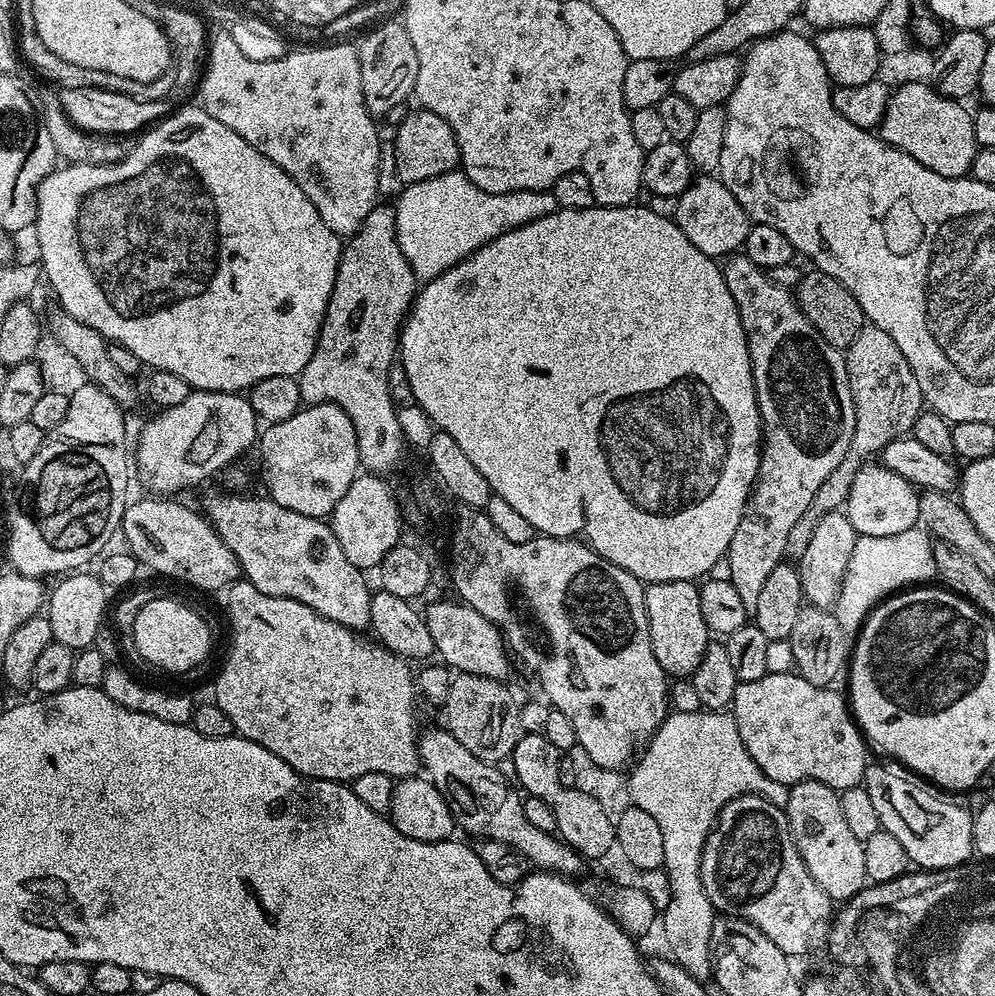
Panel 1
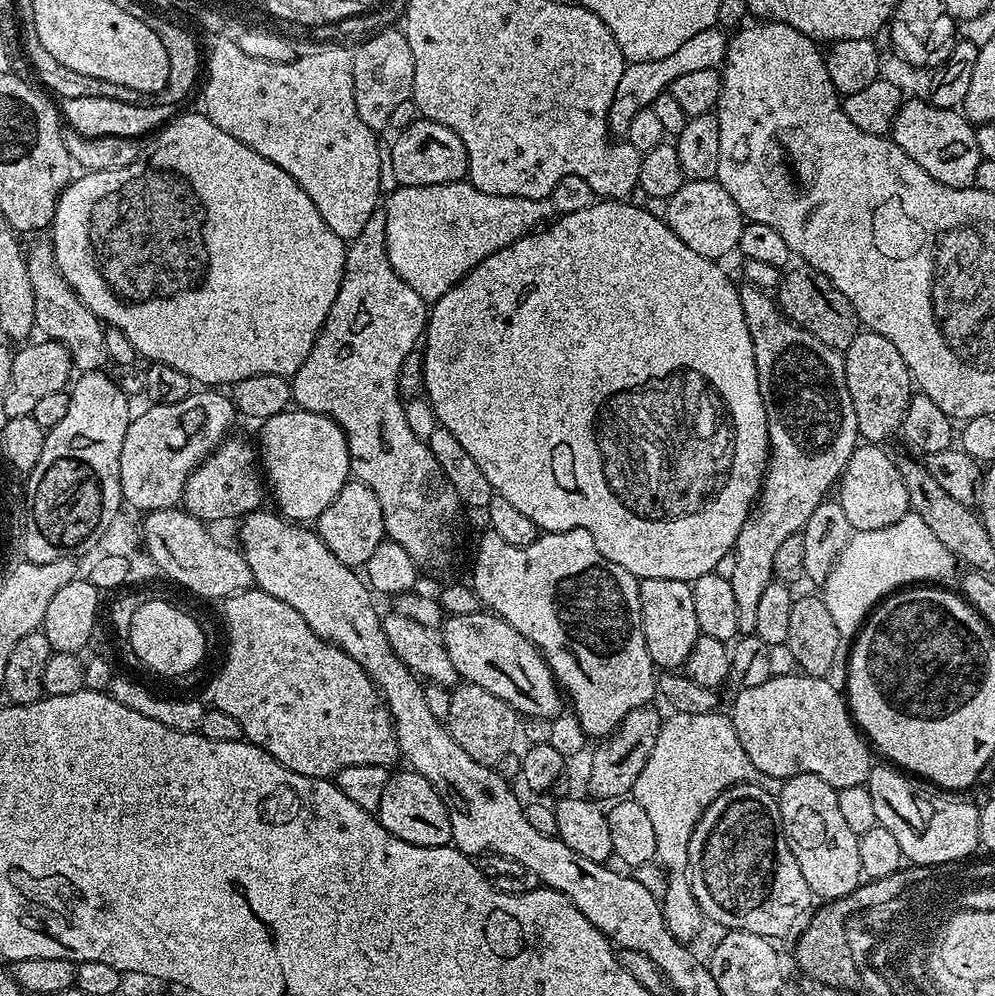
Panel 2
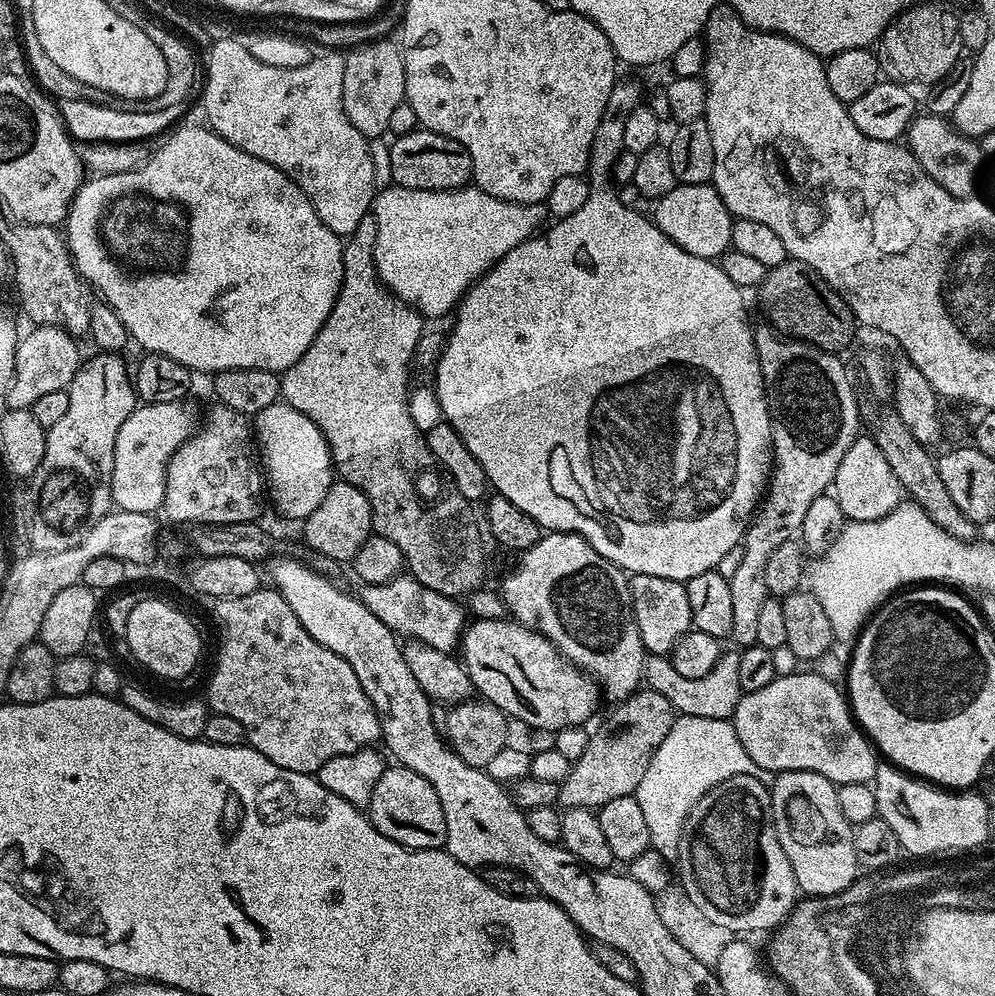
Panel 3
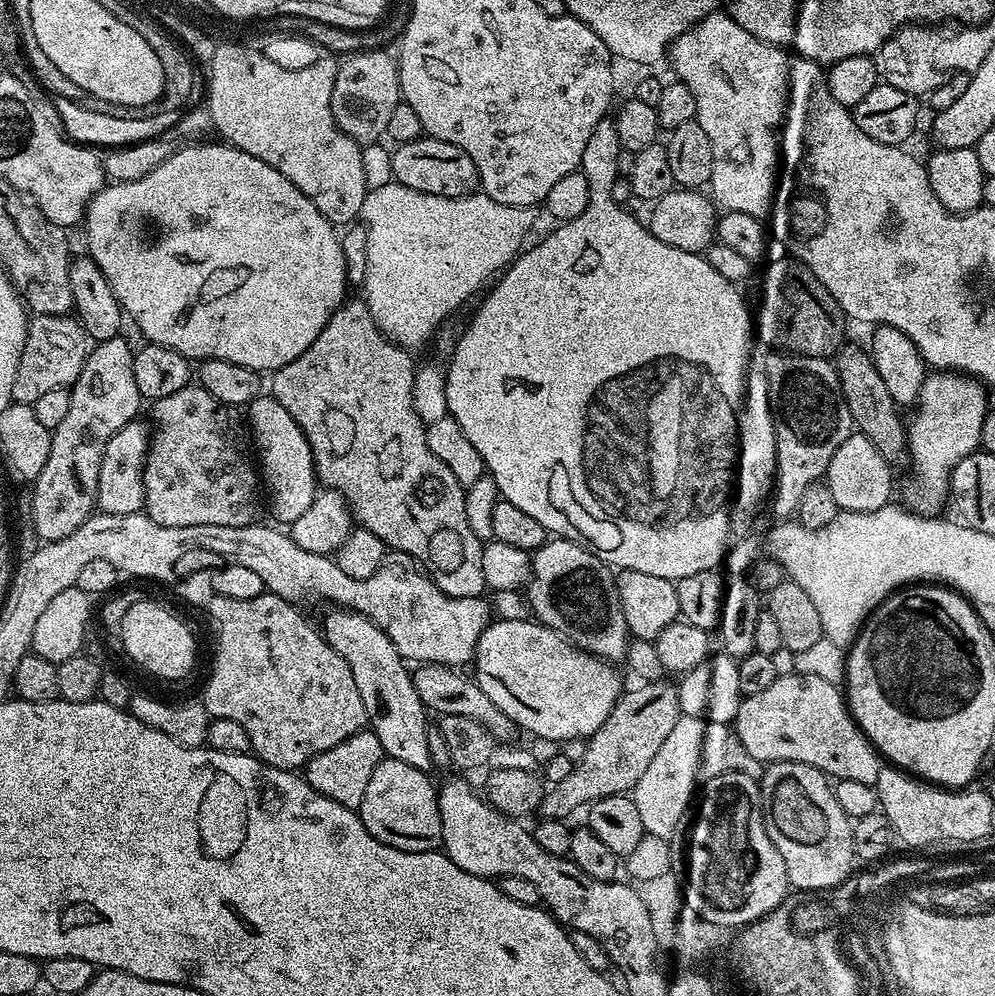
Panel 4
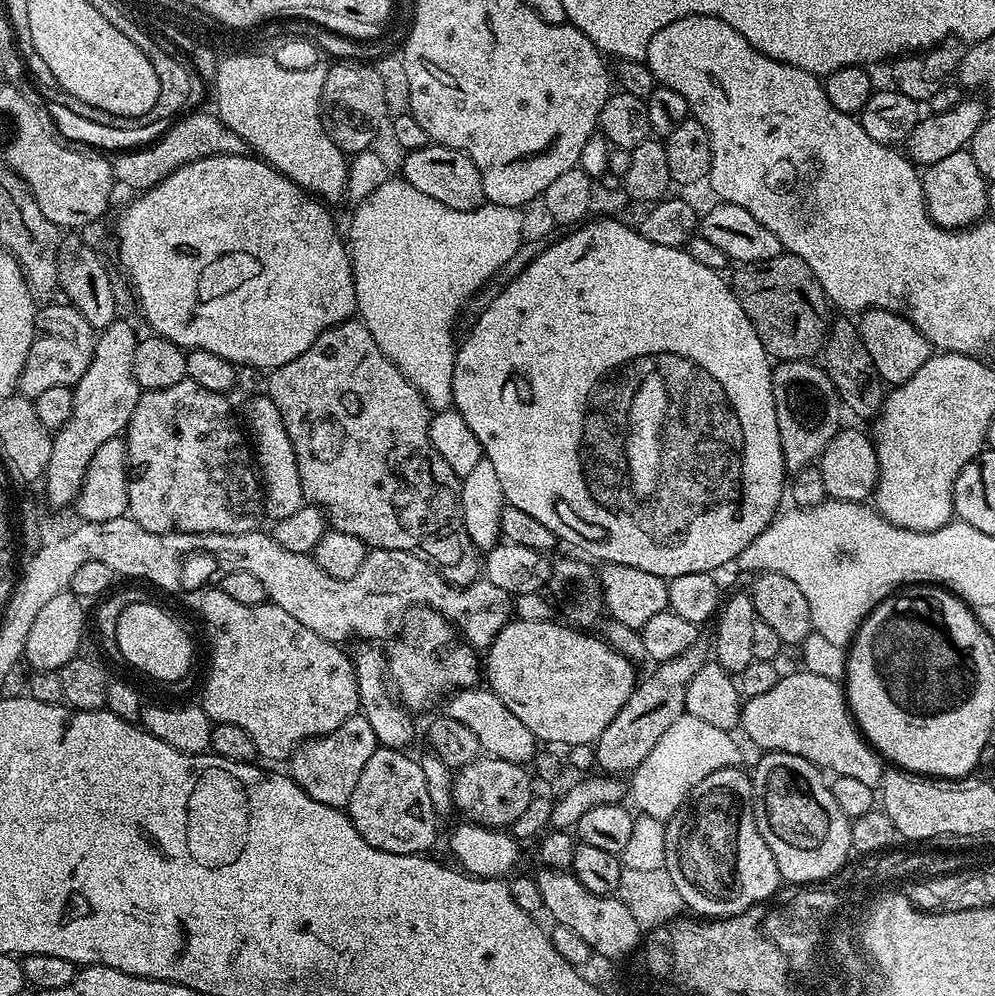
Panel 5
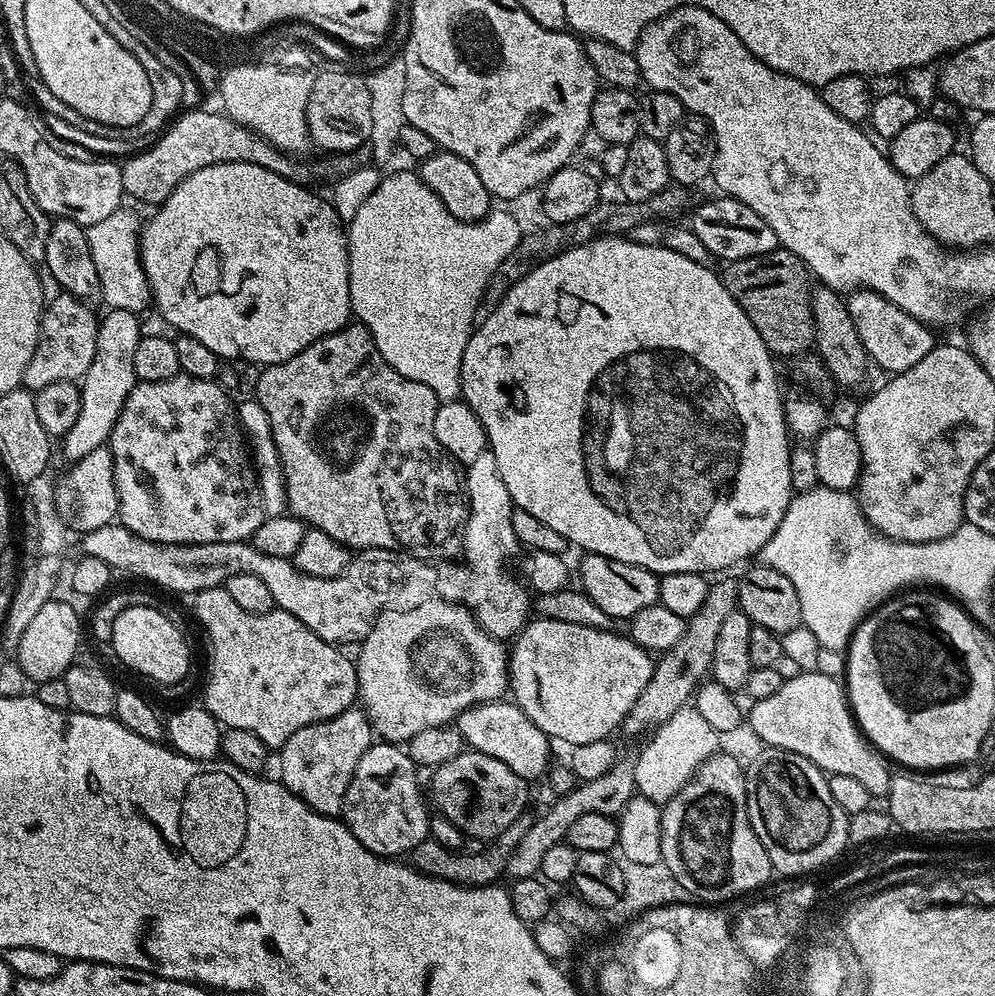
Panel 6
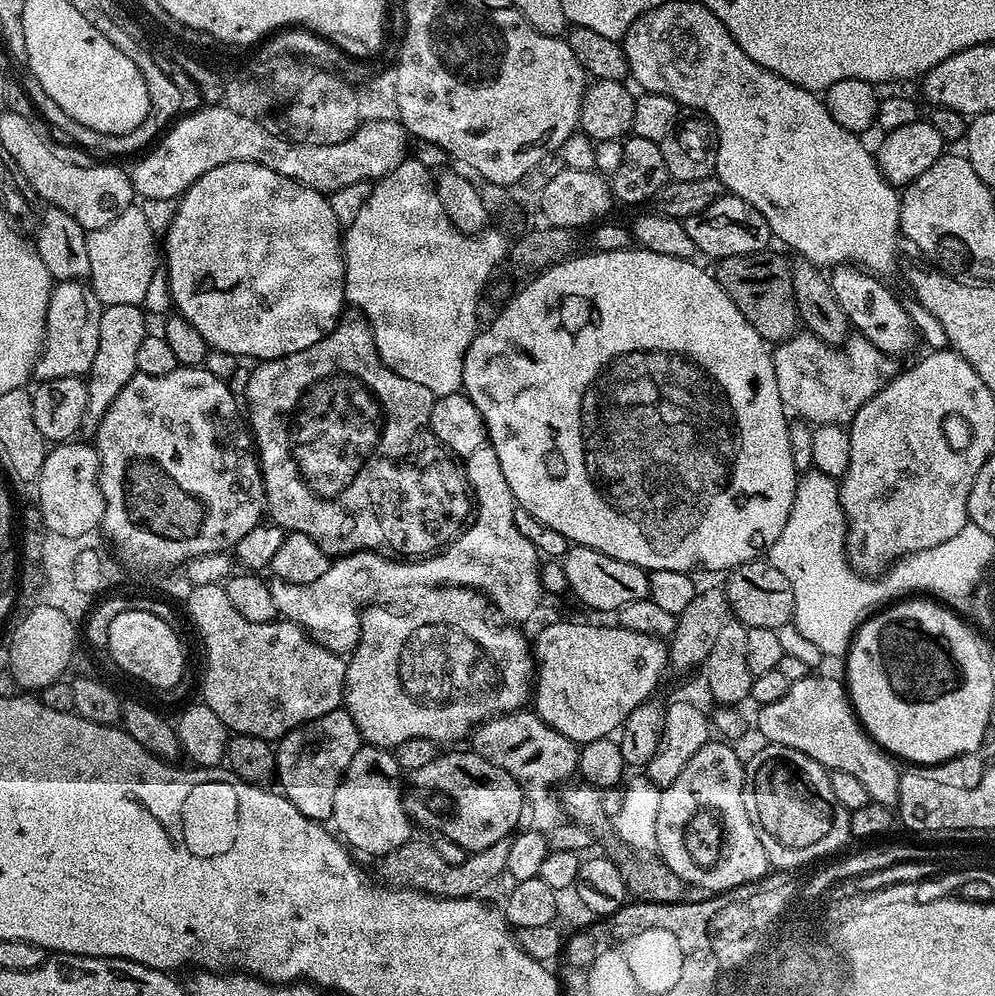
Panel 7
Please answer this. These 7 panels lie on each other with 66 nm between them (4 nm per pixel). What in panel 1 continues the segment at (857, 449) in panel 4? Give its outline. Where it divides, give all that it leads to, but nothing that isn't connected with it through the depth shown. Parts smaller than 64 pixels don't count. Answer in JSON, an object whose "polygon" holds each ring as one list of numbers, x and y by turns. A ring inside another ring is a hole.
{"polygon":[[865,462,851,483,850,494,846,505,846,514,850,518,850,526,854,526,857,537,873,536,882,538,890,534,902,534,902,530,910,530,920,524,920,492,902,478,902,474,894,474,882,462]]}

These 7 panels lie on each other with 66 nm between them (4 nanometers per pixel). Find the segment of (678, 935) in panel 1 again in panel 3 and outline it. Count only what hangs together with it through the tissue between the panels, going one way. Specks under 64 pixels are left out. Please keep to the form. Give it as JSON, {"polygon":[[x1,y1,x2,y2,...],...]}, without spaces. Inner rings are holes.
{"polygon":[[677,715,670,726,670,734,666,734,662,746,654,750,654,758,650,758,650,766,646,766,646,774,642,774,642,782,638,782,634,793,650,829,651,851,663,860,675,861,690,810,694,810,698,798,731,776,753,776,767,785,774,779,774,773,758,766,758,762,746,754,746,746,738,742,731,720]]}

